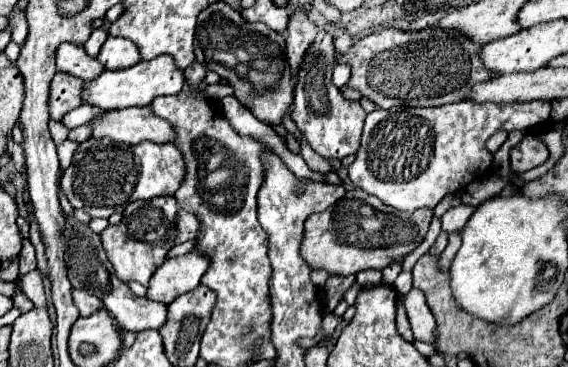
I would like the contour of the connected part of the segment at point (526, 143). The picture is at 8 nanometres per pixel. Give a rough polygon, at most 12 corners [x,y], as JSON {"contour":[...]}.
{"contour":[[524,136],[510,150],[514,172],[548,160],[548,148],[536,136]]}

